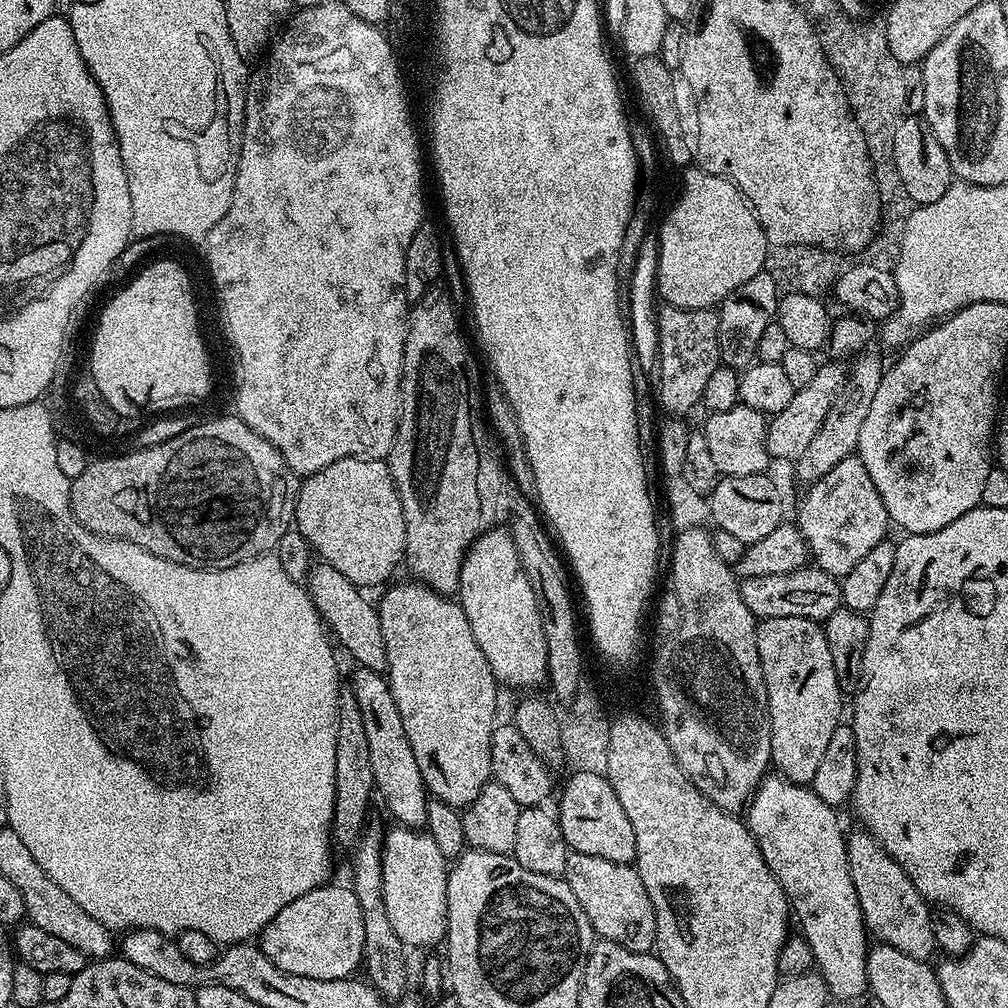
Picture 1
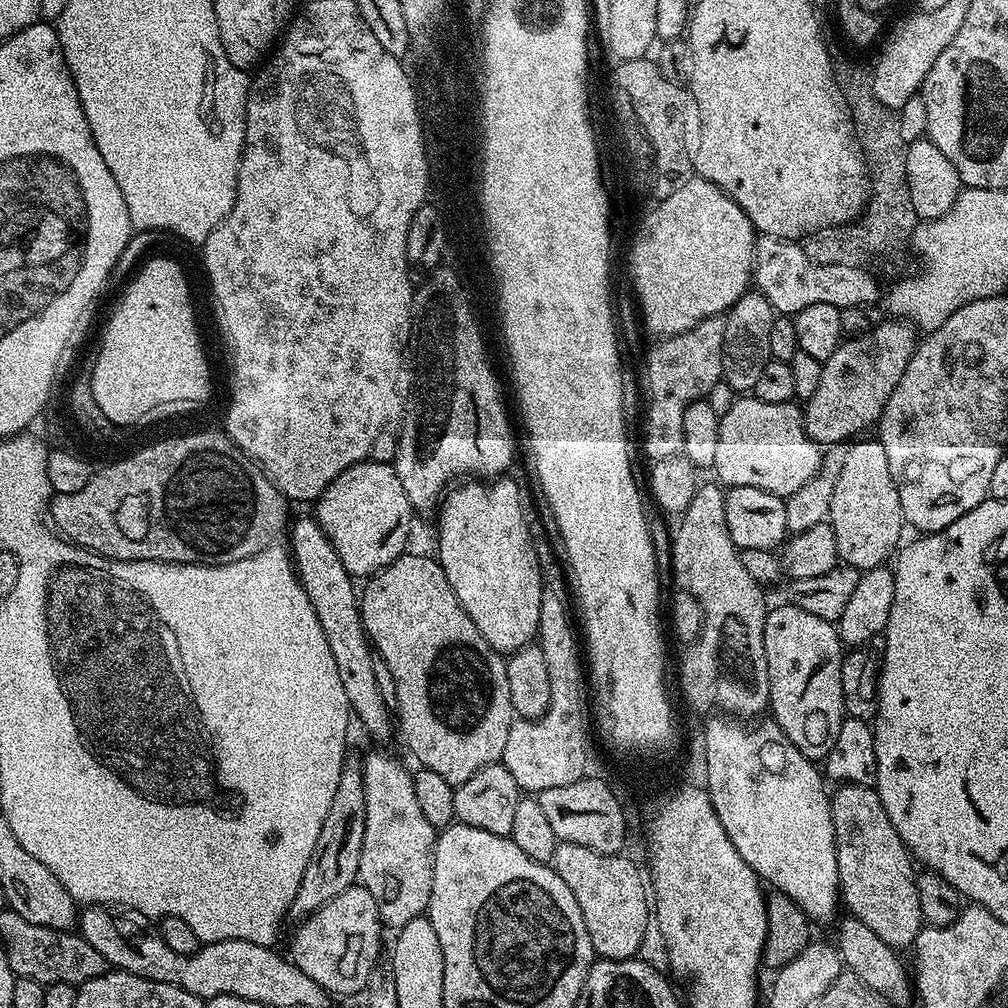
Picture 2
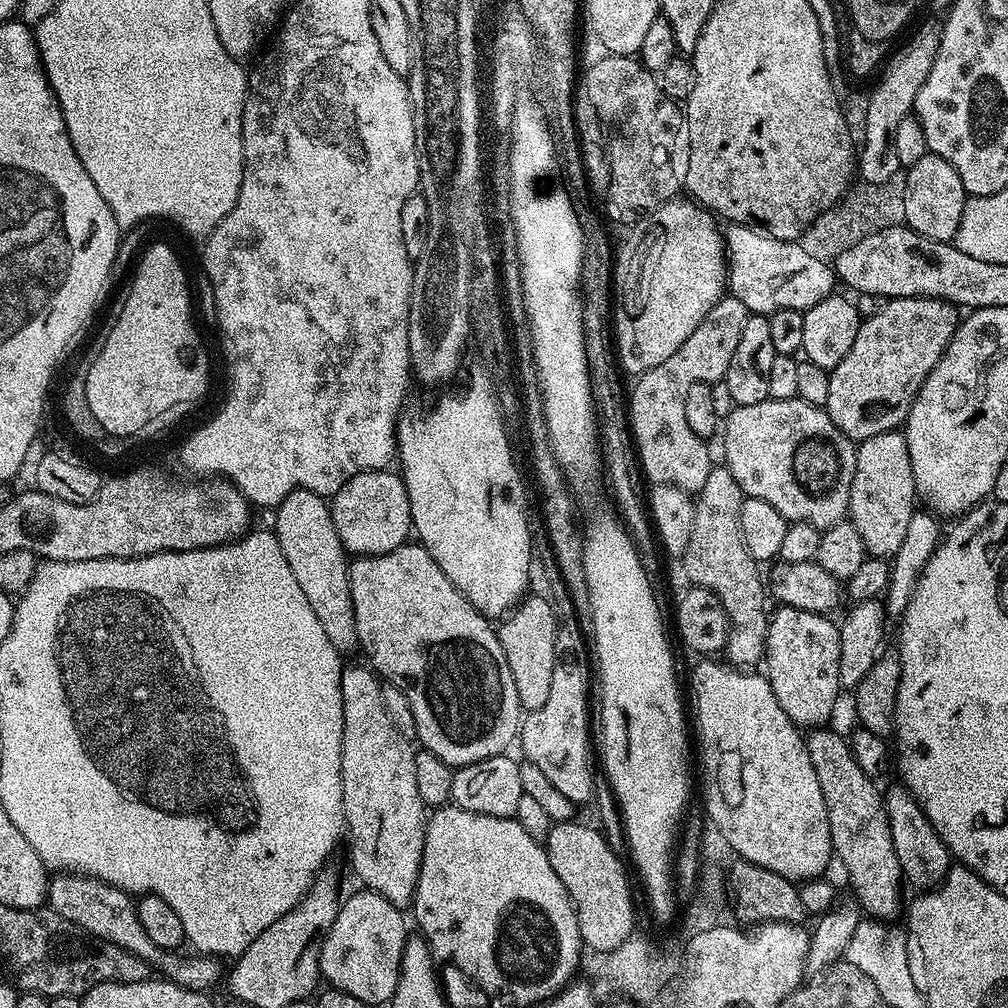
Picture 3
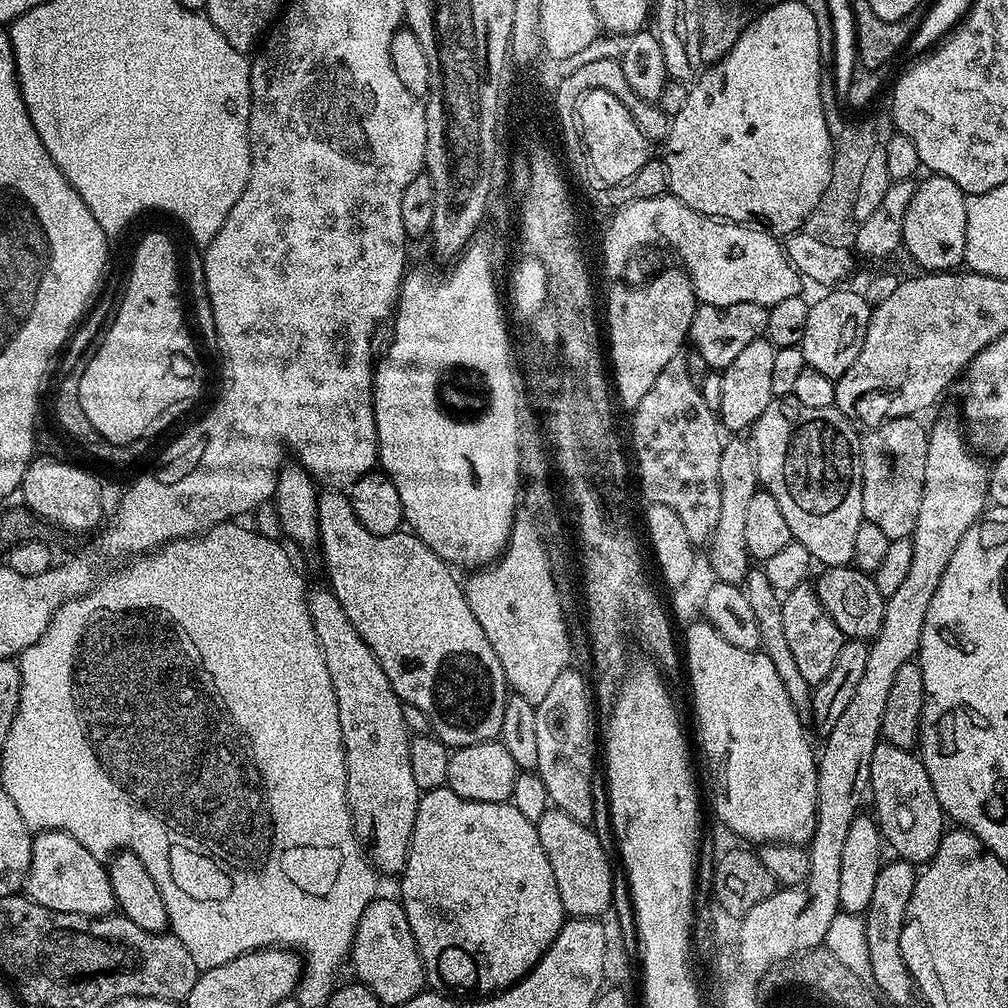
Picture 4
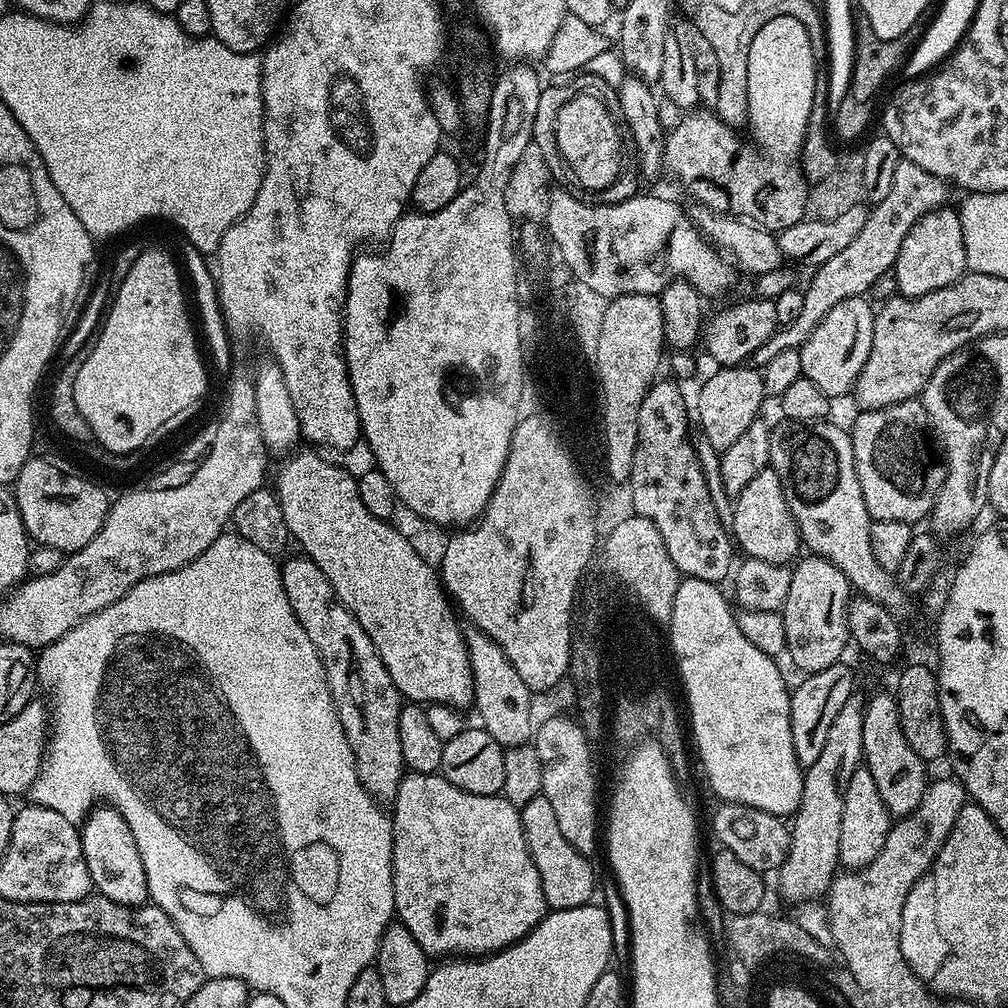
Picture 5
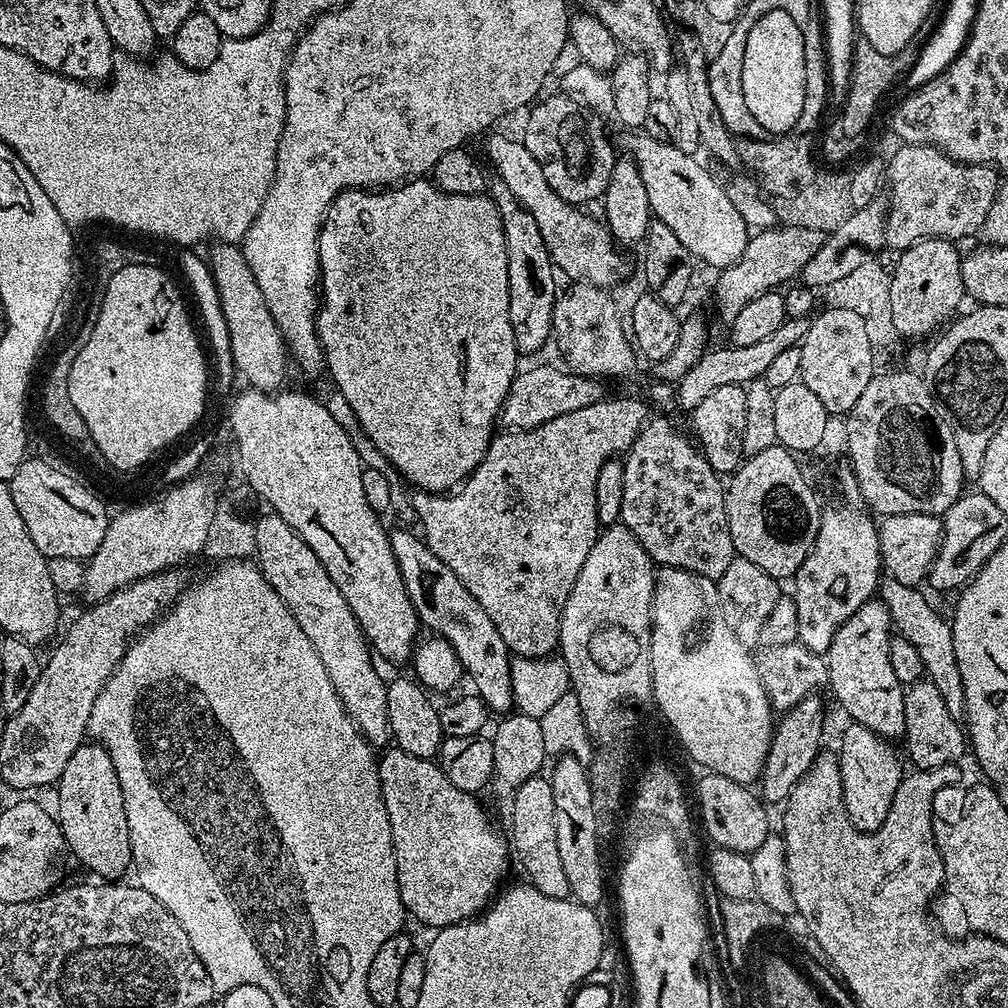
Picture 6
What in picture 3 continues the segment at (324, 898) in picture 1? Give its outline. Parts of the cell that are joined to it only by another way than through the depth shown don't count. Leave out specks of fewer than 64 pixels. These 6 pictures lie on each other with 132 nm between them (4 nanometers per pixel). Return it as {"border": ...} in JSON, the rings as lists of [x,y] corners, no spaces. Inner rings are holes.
{"border":[[[359,890],[352,897],[345,899],[338,910],[338,918],[334,918],[334,926],[324,939],[324,945],[320,951],[320,974],[331,987],[340,992],[354,994],[362,1002],[369,1006],[376,1004],[387,1005],[392,999],[394,990],[400,981],[400,967],[402,966],[402,954],[410,935],[410,929],[404,925],[405,913],[395,908],[382,894]]]}

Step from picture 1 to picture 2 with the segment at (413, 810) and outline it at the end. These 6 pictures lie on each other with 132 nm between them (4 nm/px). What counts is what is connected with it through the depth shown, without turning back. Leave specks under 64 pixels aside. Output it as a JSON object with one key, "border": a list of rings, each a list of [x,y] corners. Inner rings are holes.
{"border":[[[311,515],[304,516],[296,525],[293,523],[290,555],[300,585],[306,590],[306,598],[310,598],[310,606],[314,606],[314,614],[318,614],[318,626],[326,634],[326,642],[330,646],[330,654],[334,654],[334,666],[338,666],[338,678],[342,681],[342,690],[346,690],[348,706],[353,717],[360,719],[360,724],[376,740],[388,740],[394,736],[394,716],[390,705],[382,698],[382,690],[378,690],[378,678],[374,674],[374,662],[377,657],[368,636],[364,633],[364,623],[360,617],[360,601],[358,588],[355,588],[354,577],[342,566],[342,558],[338,558],[338,550],[326,538],[322,526]]]}

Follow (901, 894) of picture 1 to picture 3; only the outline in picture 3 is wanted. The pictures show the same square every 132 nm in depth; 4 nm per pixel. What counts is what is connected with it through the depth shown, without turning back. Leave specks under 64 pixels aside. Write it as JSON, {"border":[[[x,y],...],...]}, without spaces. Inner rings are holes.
{"border":[[[826,726],[811,729],[805,735],[805,744],[826,802],[833,851],[848,867],[852,894],[861,909],[873,919],[887,920],[900,906],[904,879],[894,851],[883,795],[855,760],[849,741],[830,729]]]}

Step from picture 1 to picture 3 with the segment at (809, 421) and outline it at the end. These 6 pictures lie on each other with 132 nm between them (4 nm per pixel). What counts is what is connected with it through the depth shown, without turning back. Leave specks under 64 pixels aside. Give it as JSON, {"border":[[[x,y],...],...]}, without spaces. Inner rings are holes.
{"border":[[[897,296],[889,299],[878,314],[861,319],[858,338],[850,346],[850,354],[830,369],[830,398],[826,398],[824,408],[828,416],[853,442],[869,440],[874,434],[899,429],[908,418],[908,411],[930,370],[942,358],[946,346],[952,341],[958,323],[958,309],[945,300],[935,300],[929,296]]]}

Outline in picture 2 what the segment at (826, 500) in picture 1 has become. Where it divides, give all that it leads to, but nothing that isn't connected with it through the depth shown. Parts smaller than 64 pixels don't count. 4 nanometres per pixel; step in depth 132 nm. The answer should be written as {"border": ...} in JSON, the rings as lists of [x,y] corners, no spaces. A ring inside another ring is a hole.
{"border":[[[857,439],[851,445],[853,448],[847,449],[842,474],[838,474],[834,486],[834,498],[830,498],[827,518],[834,530],[834,542],[838,542],[840,560],[849,568],[861,570],[881,567],[887,561],[884,559],[901,547],[900,535],[906,531],[898,486],[894,486],[894,478],[890,478],[886,452],[879,439],[864,439]]]}

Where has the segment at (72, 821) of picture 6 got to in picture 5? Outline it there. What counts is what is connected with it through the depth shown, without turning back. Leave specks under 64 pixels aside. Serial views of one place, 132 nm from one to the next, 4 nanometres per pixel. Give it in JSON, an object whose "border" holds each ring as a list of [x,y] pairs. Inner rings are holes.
{"border":[[[97,806],[84,817],[80,828],[82,854],[86,858],[86,870],[90,870],[92,887],[99,895],[110,898],[122,906],[138,908],[149,903],[146,866],[142,866],[142,854],[138,854],[138,842],[126,826],[126,818],[111,806]]]}

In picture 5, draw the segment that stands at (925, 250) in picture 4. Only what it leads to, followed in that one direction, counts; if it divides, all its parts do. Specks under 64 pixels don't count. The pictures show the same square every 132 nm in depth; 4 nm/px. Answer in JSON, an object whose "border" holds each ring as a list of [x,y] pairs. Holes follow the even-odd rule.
{"border":[[[952,206],[935,208],[914,226],[910,226],[910,234],[906,234],[902,250],[898,250],[894,271],[897,293],[909,298],[942,290],[942,286],[950,286],[969,271],[959,211]]]}

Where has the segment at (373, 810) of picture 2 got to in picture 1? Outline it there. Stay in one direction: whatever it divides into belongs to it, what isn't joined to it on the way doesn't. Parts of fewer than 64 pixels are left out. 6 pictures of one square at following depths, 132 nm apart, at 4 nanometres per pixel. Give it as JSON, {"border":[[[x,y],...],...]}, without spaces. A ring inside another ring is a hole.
{"border":[[[392,826],[385,831],[382,850],[382,898],[386,902],[386,915],[394,934],[409,949],[432,948],[443,941],[448,934],[448,907],[446,906],[446,886],[448,885],[449,857],[438,850],[434,838],[427,831],[415,828]]]}

